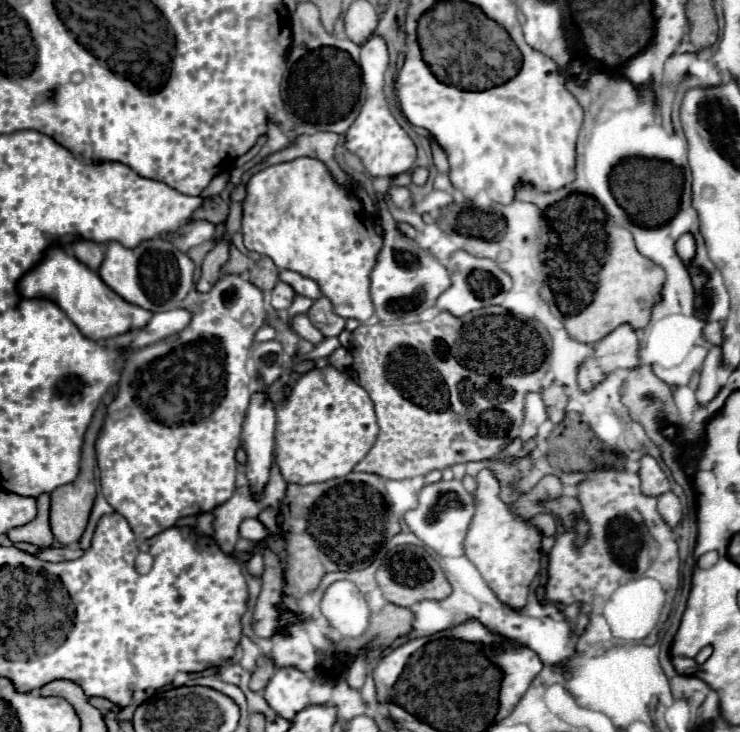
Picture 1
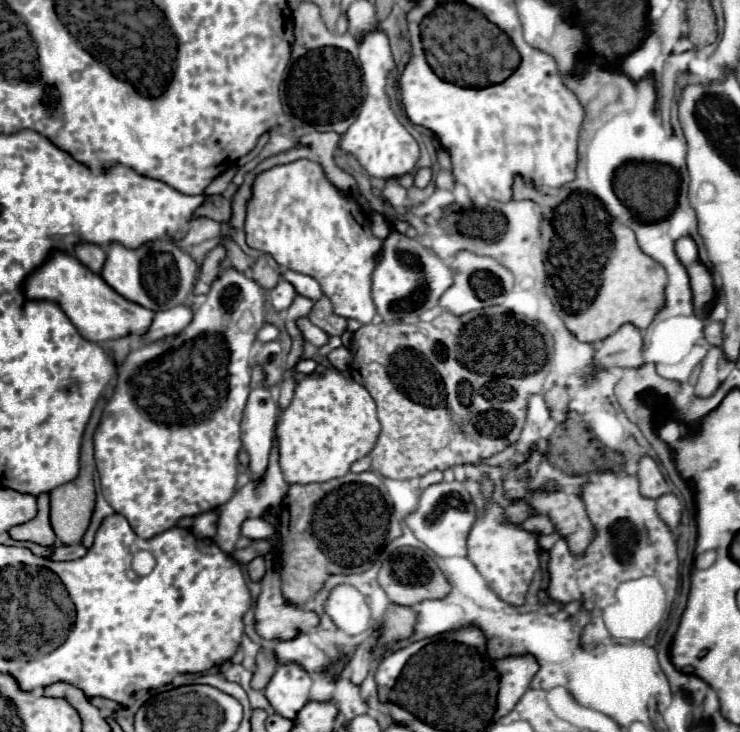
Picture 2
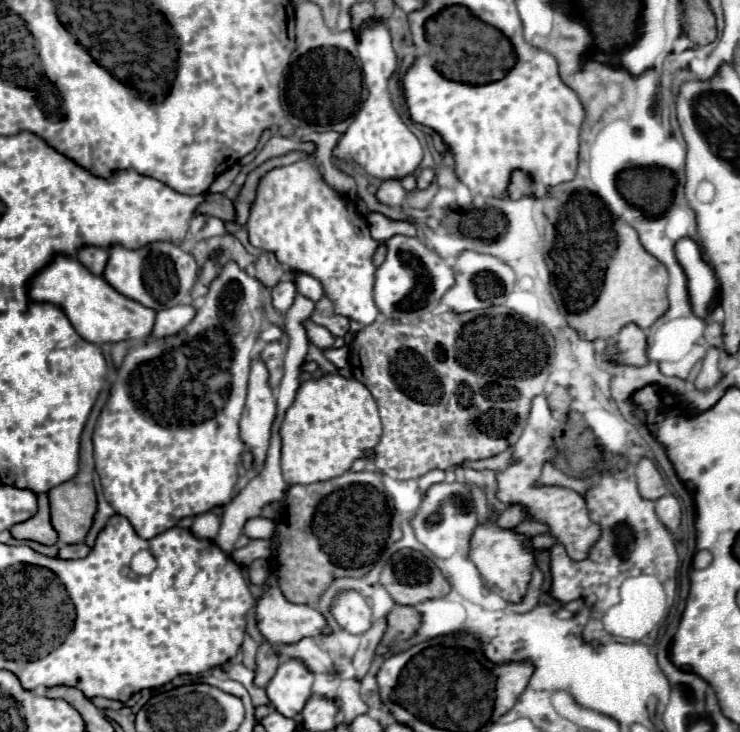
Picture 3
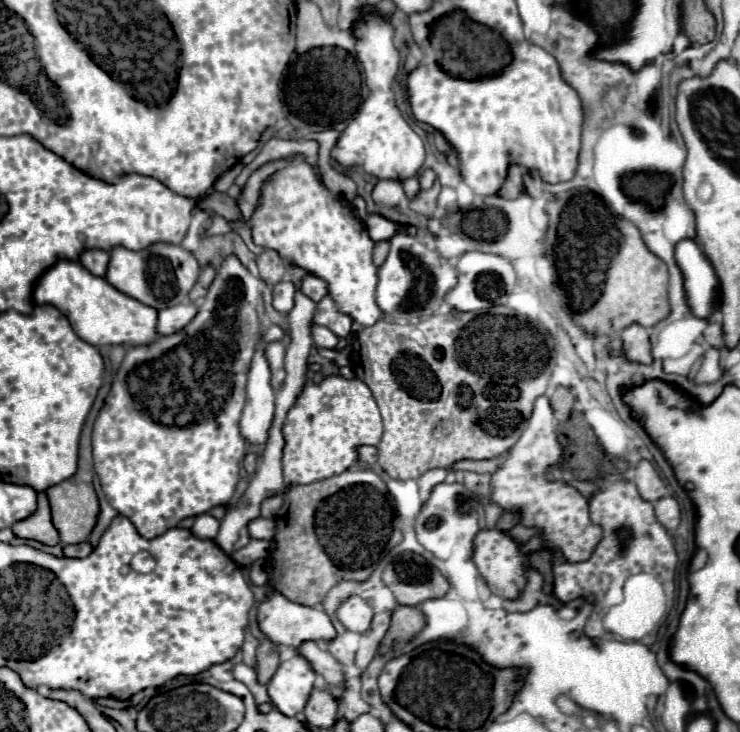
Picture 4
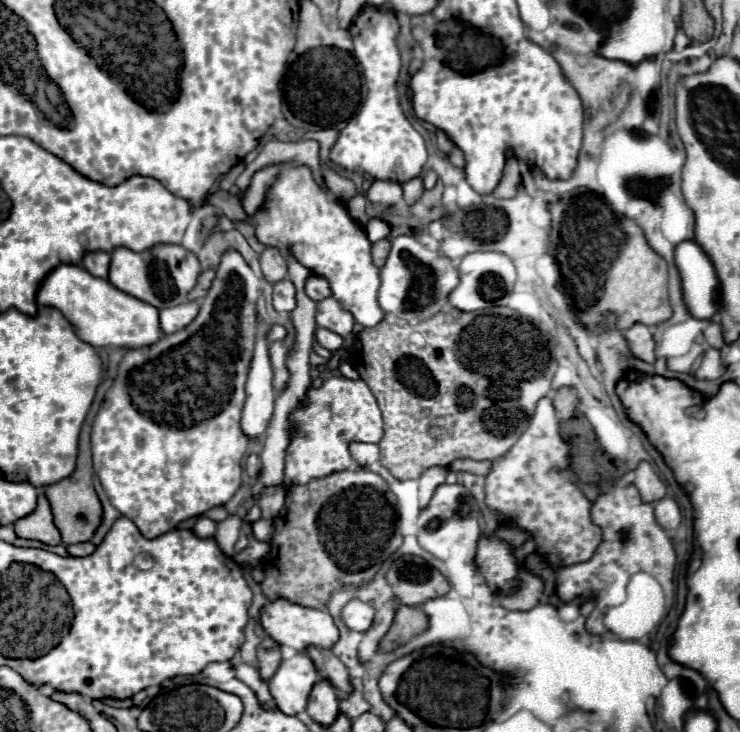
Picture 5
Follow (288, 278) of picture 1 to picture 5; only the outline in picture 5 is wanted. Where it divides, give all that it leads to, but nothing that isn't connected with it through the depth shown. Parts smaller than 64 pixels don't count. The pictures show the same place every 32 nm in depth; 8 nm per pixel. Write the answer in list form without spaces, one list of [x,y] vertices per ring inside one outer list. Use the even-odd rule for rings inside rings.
[[[316,274],[308,278],[306,292],[308,292],[308,296],[310,296],[312,300],[316,300],[316,302],[320,302],[320,300],[324,300],[324,298],[332,296],[332,290],[330,290],[328,280],[326,280],[326,278],[322,278],[322,276],[316,276]]]

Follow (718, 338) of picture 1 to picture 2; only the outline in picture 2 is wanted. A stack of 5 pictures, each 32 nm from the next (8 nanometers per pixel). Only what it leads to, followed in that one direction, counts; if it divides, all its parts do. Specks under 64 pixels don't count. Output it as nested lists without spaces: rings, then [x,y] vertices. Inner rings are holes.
[[[708,322],[704,328],[704,338],[710,346],[722,346],[722,324],[720,322]]]

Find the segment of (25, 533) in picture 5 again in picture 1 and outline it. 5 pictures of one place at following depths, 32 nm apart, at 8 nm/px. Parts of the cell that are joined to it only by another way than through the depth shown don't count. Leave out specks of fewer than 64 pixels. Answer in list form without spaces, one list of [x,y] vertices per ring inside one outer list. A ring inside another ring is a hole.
[[[40,494],[38,496],[38,516],[24,526],[8,530],[8,538],[12,542],[32,542],[32,544],[42,546],[42,548],[52,546],[54,534],[52,534],[50,524],[48,524],[48,512],[50,512],[50,496]]]

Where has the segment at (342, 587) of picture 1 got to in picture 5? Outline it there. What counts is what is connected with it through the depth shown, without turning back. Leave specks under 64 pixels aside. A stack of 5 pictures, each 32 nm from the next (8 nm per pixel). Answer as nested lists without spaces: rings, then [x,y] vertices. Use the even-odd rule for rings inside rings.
[[[350,600],[344,610],[342,610],[342,618],[346,622],[346,626],[350,630],[358,630],[358,632],[366,632],[370,626],[372,626],[372,612],[376,614],[376,610],[366,604],[366,602],[360,602],[360,600]]]

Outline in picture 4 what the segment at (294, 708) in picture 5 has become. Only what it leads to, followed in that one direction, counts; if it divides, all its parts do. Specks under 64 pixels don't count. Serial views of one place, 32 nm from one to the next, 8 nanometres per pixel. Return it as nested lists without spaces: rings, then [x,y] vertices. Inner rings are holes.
[[[296,654],[296,656],[292,656],[290,660],[286,660],[286,662],[280,664],[280,668],[276,670],[276,674],[274,674],[272,680],[268,682],[268,694],[270,694],[270,698],[272,698],[272,704],[274,704],[282,714],[286,714],[286,716],[296,716],[296,714],[300,714],[300,712],[304,710],[304,706],[306,706],[306,702],[308,702],[312,690],[316,688],[319,690],[330,690],[330,688],[322,688],[322,684],[342,686],[329,684],[324,677],[316,674],[316,672],[312,670],[310,662],[308,662],[304,656]]]

